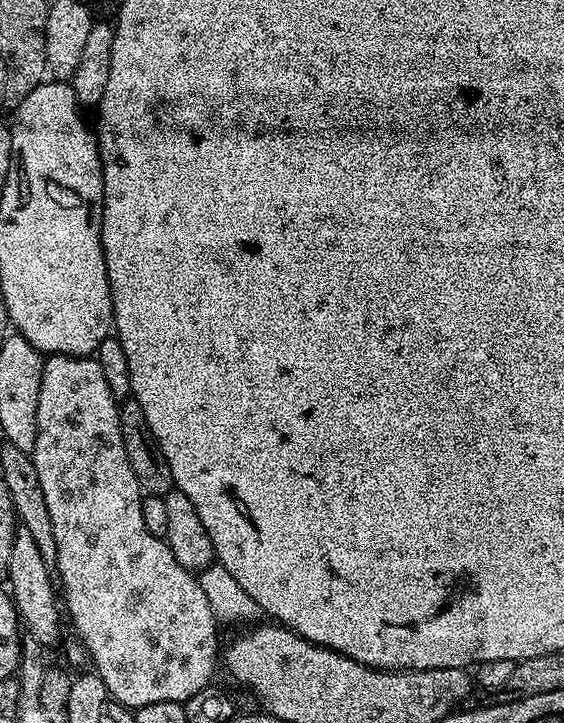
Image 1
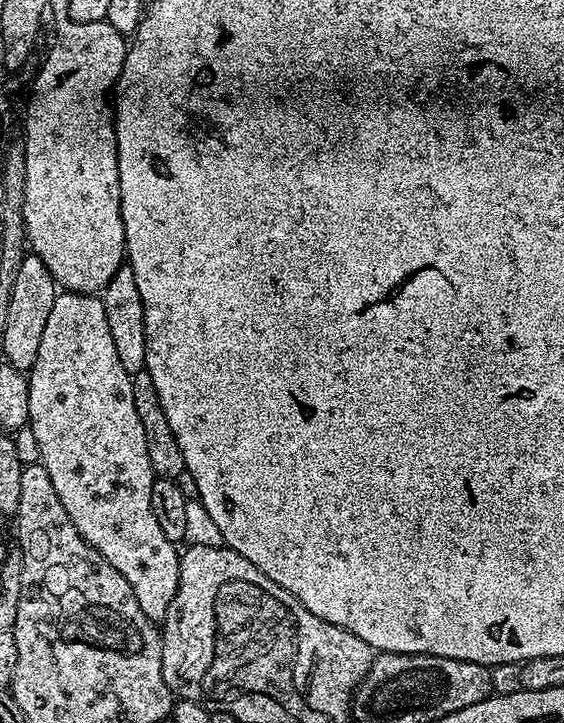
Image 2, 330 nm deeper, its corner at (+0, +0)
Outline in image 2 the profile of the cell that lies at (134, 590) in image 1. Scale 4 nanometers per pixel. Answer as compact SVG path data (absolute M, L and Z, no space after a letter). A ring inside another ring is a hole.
M67 290L57 291L54 298L54 306L50 310L50 315L46 317L46 331L42 333L42 343L38 345L38 358L34 366L27 373L29 386L29 418L27 427L34 430L34 438L38 438L39 463L50 474L50 482L54 485L58 499L66 509L66 514L70 522L82 534L82 538L110 566L130 582L134 590L134 598L138 598L138 606L142 606L142 614L153 622L163 621L168 615L170 606L176 597L178 590L178 578L180 577L180 552L177 545L171 544L162 534L158 522L154 519L154 506L150 506L150 490L152 489L153 474L150 466L150 454L146 454L146 430L142 430L142 421L138 419L138 410L134 406L134 386L132 385L132 375L122 366L122 361L118 358L118 349L114 346L114 337L110 335L110 325L106 323L106 306L99 295L87 292L70 292Z

